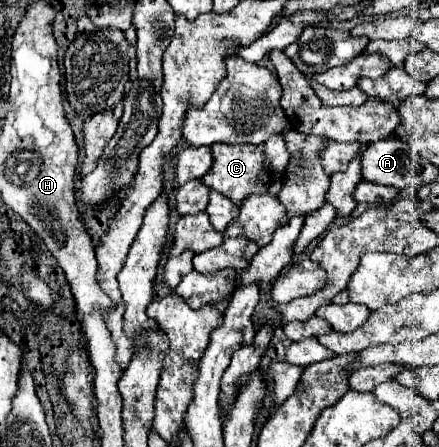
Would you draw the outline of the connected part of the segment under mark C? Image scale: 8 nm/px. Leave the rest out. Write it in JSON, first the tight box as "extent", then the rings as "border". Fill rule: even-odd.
{"extent":[202,144,274,206],"border":[[[212,144],[210,148],[212,148],[214,164],[212,164],[210,172],[202,178],[202,182],[208,188],[224,194],[236,206],[240,206],[244,202],[244,198],[248,198],[250,194],[268,192],[268,186],[270,186],[274,176],[272,176],[272,170],[268,166],[268,160],[264,156],[264,148],[262,146],[252,146],[252,144],[240,144],[240,146]]]}

